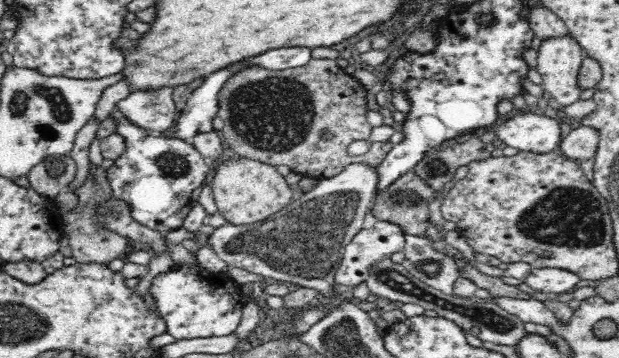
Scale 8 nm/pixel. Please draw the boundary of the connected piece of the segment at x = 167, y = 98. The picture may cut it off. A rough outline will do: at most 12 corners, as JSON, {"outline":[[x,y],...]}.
{"outline":[[172,88],[132,92],[116,106],[152,134],[179,116]]}

